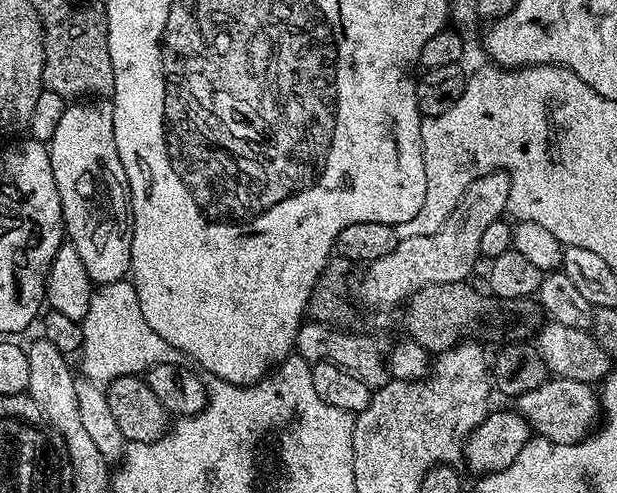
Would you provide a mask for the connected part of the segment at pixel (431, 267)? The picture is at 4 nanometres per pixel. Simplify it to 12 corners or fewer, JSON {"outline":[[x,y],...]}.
{"outline":[[504,171],[475,179],[439,231],[368,262],[360,304],[465,281],[506,212]]}

